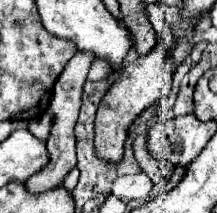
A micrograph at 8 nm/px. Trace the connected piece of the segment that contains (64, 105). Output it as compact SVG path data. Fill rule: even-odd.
M76 52L64 72L60 74L56 86L54 86L54 96L52 96L52 102L50 102L50 108L48 112L54 116L54 126L52 126L52 132L50 132L50 138L48 138L48 156L50 156L50 162L44 166L42 172L36 172L34 176L30 176L26 180L26 188L34 194L38 192L44 192L44 190L50 190L50 188L56 188L62 184L64 176L70 172L70 168L76 166L76 152L74 152L74 142L76 142L76 136L74 136L74 124L76 124L76 118L78 118L78 110L80 110L80 98L82 98L82 86L86 82L86 76L88 76L88 68L92 64L96 56L92 52Z

